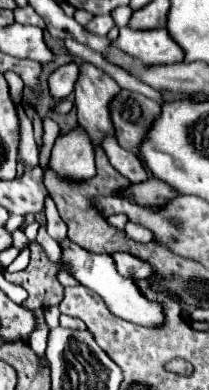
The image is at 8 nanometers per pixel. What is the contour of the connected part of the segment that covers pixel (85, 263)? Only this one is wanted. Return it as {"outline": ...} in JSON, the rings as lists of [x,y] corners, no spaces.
{"outline":[[[64,238],[60,240],[60,248],[62,248],[62,262],[70,268],[70,274],[86,288],[90,288],[92,292],[96,292],[104,302],[106,306],[120,318],[124,320],[130,320],[134,324],[142,324],[142,326],[160,326],[164,322],[164,310],[142,298],[142,292],[134,286],[134,282],[130,278],[122,278],[116,270],[116,264],[114,264],[114,258],[110,254],[96,254],[96,252],[90,252],[82,246],[78,246],[76,242],[72,242],[70,238]]]}

